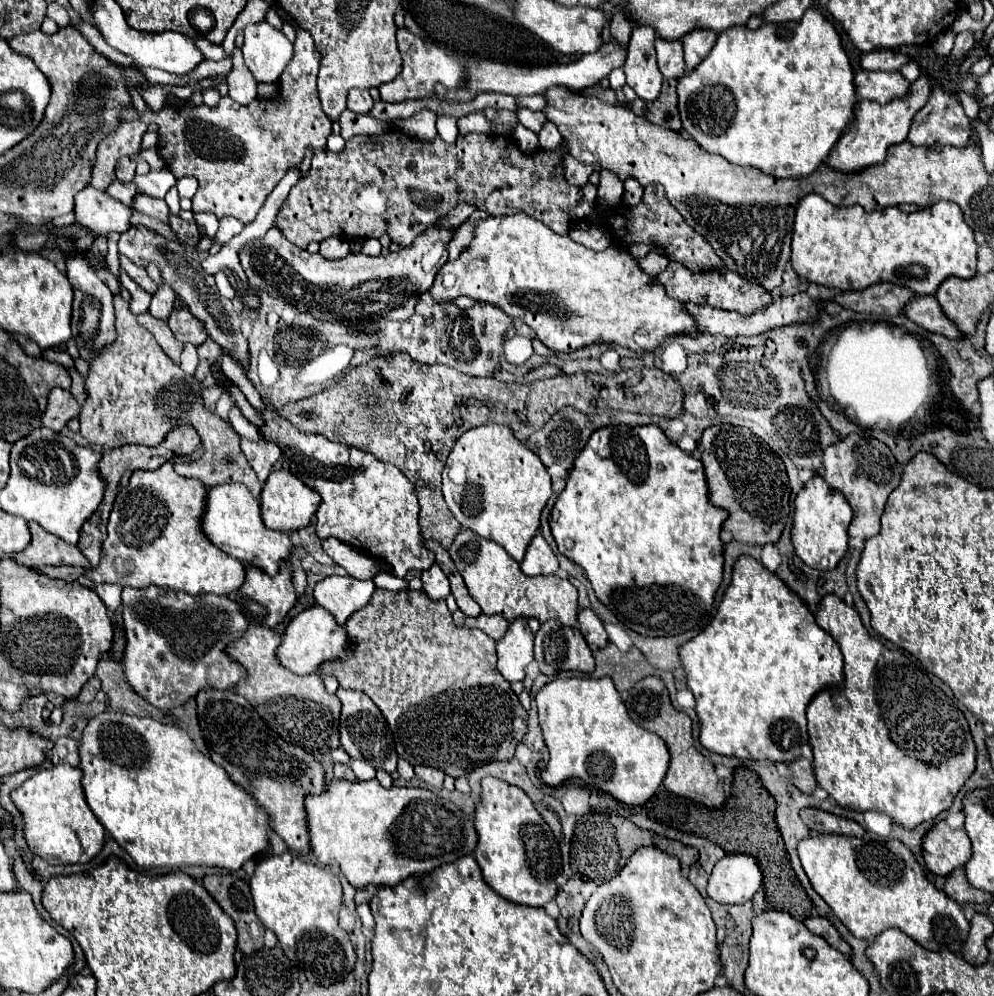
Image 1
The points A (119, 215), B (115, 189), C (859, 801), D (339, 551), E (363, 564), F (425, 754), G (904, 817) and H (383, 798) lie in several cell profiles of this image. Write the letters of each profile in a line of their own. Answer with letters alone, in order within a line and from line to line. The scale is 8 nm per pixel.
A
B
C G
D E
F
H

